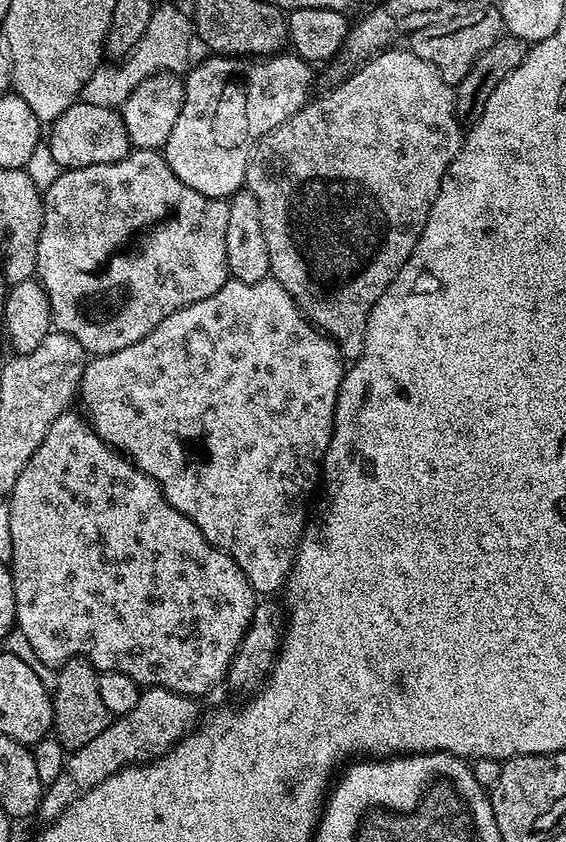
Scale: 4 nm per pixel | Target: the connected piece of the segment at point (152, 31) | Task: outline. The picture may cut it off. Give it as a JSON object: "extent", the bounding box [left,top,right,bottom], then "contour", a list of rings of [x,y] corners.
{"extent":[80,4,194,109],"contour":[[[172,4],[153,7],[150,26],[146,26],[146,34],[142,34],[138,46],[134,46],[131,54],[123,60],[105,63],[94,74],[90,74],[90,82],[86,82],[80,91],[80,100],[90,106],[119,109],[126,98],[130,98],[130,90],[134,90],[138,82],[146,82],[146,78],[159,72],[183,73],[189,67],[192,40],[194,44],[193,21],[187,15],[184,16],[176,16],[176,8]]]}

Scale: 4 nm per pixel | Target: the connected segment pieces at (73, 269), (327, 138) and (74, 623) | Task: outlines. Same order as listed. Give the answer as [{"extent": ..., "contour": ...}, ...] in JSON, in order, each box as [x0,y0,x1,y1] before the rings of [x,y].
[{"extent":[34,148,230,357],"contour":[[[137,148],[129,151],[126,158],[109,164],[98,166],[82,166],[70,168],[59,173],[60,177],[49,188],[43,189],[44,213],[42,214],[42,234],[38,234],[38,258],[34,269],[35,279],[46,290],[46,298],[50,302],[50,314],[57,332],[70,334],[74,342],[84,348],[85,353],[93,357],[105,356],[118,350],[126,350],[126,346],[134,346],[134,342],[142,342],[162,318],[174,314],[182,306],[190,306],[194,302],[202,302],[202,298],[210,298],[230,278],[226,262],[226,222],[230,219],[227,200],[215,200],[206,194],[198,194],[198,190],[190,190],[174,170],[166,162],[163,151],[155,148]]]},{"extent":[244,46,462,358],"contour":[[[393,46],[383,52],[377,52],[372,59],[361,63],[353,76],[348,76],[337,88],[329,90],[325,96],[309,99],[304,108],[282,126],[270,130],[254,146],[246,166],[244,179],[246,190],[258,198],[258,210],[262,214],[262,234],[266,234],[266,250],[270,250],[271,279],[278,281],[294,298],[307,320],[312,321],[324,335],[328,336],[340,348],[341,356],[355,358],[362,354],[366,338],[366,322],[370,318],[370,310],[374,310],[374,302],[394,282],[398,270],[410,258],[418,238],[422,234],[422,226],[426,226],[426,218],[430,214],[430,206],[434,206],[434,198],[438,198],[440,183],[450,162],[460,153],[462,143],[462,125],[456,116],[456,94],[453,85],[442,78],[442,74],[430,62],[426,62],[414,51],[404,46]]]},{"extent":[6,411,258,698],"contour":[[[79,411],[64,412],[54,422],[54,426],[46,430],[42,446],[34,450],[30,462],[26,462],[22,474],[18,474],[18,482],[12,487],[6,505],[10,512],[13,542],[10,567],[14,582],[16,627],[26,634],[34,654],[46,667],[59,669],[68,660],[83,658],[89,660],[100,672],[121,672],[144,688],[165,688],[193,698],[201,698],[200,696],[214,691],[219,684],[223,685],[227,681],[234,654],[240,649],[242,638],[252,624],[258,593],[250,586],[246,574],[238,570],[234,558],[214,547],[202,534],[202,530],[198,530],[198,526],[194,526],[194,522],[186,518],[186,514],[174,510],[174,506],[170,506],[170,502],[162,494],[160,483],[136,467],[123,452],[110,447]]]}]

